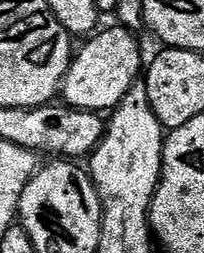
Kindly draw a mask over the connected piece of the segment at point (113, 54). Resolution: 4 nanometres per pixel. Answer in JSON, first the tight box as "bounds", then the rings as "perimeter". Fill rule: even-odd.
{"bounds":[59,26,143,114],"perimeter":[[[124,26],[116,27],[90,35],[82,43],[86,44],[76,49],[73,59],[69,61],[69,69],[61,82],[59,93],[60,99],[68,107],[98,114],[108,113],[116,108],[127,90],[131,90],[131,86],[138,83],[143,72],[141,44],[133,37],[136,35],[130,29]]]}

